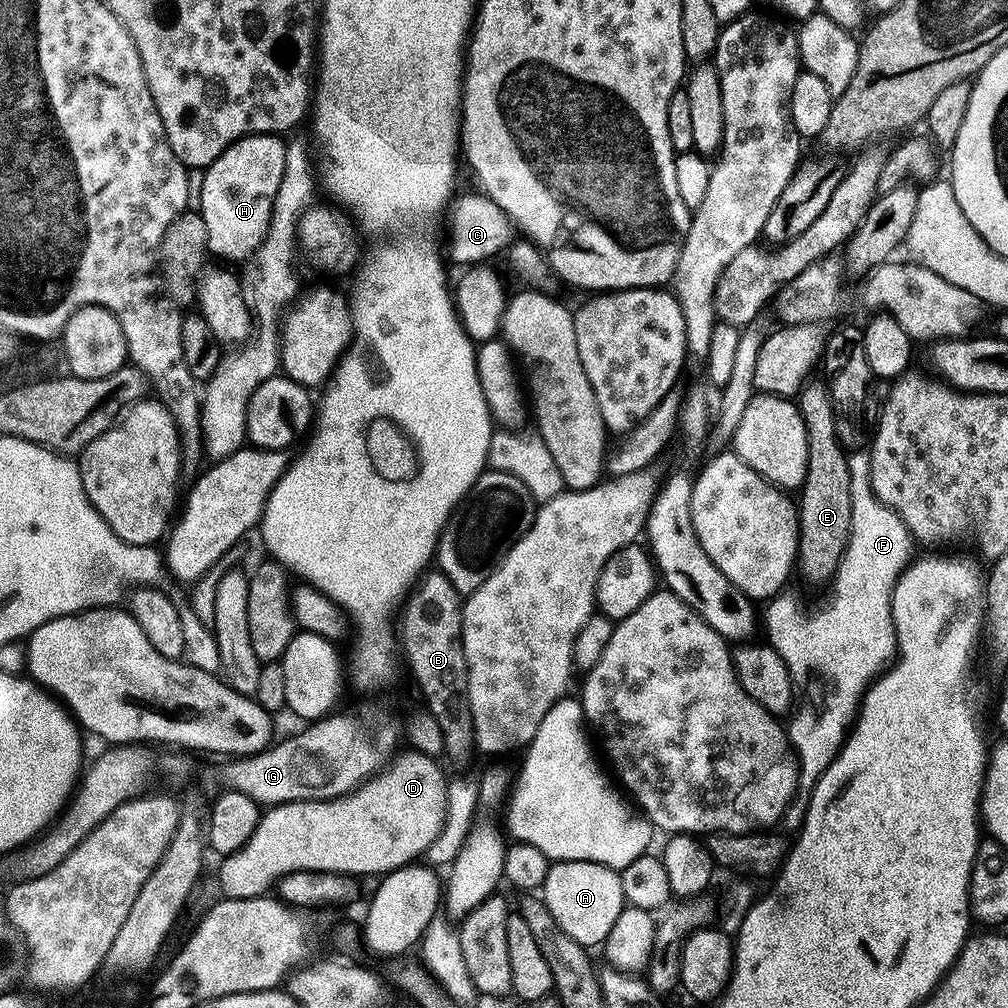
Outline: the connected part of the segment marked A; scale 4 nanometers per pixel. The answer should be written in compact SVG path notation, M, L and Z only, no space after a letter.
M589 860L555 861L549 865L542 900L560 929L585 948L601 945L626 907L619 873Z

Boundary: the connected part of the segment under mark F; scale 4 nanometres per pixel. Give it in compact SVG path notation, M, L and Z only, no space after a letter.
M856 450L848 456L848 465L852 471L852 477L850 478L850 486L852 487L852 533L848 539L848 548L844 552L844 556L840 560L840 565L836 571L834 577L834 585L836 589L832 592L832 601L829 602L825 608L820 608L817 612L812 612L807 616L806 613L800 609L800 600L795 596L791 590L785 590L772 597L767 601L765 612L762 612L762 628L768 631L767 643L775 648L776 652L785 660L786 666L789 668L789 678L792 680L792 687L795 695L798 697L798 707L795 709L796 720L787 721L786 731L788 733L788 742L792 745L792 751L796 754L796 762L800 766L800 786L798 789L799 794L793 796L791 804L789 804L786 811L784 811L783 823L789 824L792 830L799 829L800 825L804 822L804 815L808 809L807 798L814 790L814 786L818 782L818 778L828 768L830 761L834 759L840 752L840 747L844 744L844 737L848 735L855 719L856 714L860 706L861 700L864 699L865 691L869 684L885 671L893 663L896 656L896 631L892 625L892 591L896 585L896 579L898 579L904 572L905 568L910 563L910 555L908 551L914 548L914 541L911 536L908 535L908 528L902 522L902 518L898 518L898 514L894 514L886 505L883 504L878 497L872 493L872 483L868 477L868 458L869 453L864 450Z

